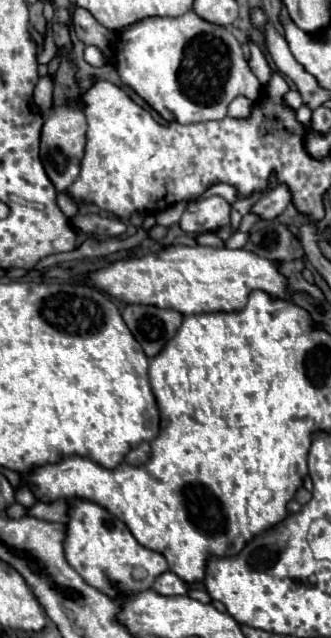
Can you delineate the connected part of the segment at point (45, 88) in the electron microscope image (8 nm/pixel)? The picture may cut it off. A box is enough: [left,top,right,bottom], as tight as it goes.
[35,75,53,109]

